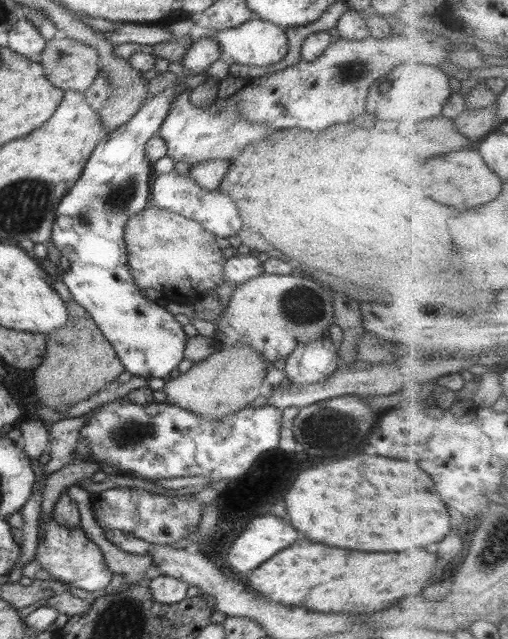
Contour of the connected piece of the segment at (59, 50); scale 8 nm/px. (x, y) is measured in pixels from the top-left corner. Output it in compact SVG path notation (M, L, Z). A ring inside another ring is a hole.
M64 38L48 41L39 63L54 86L83 93L101 70L99 62L96 48Z

